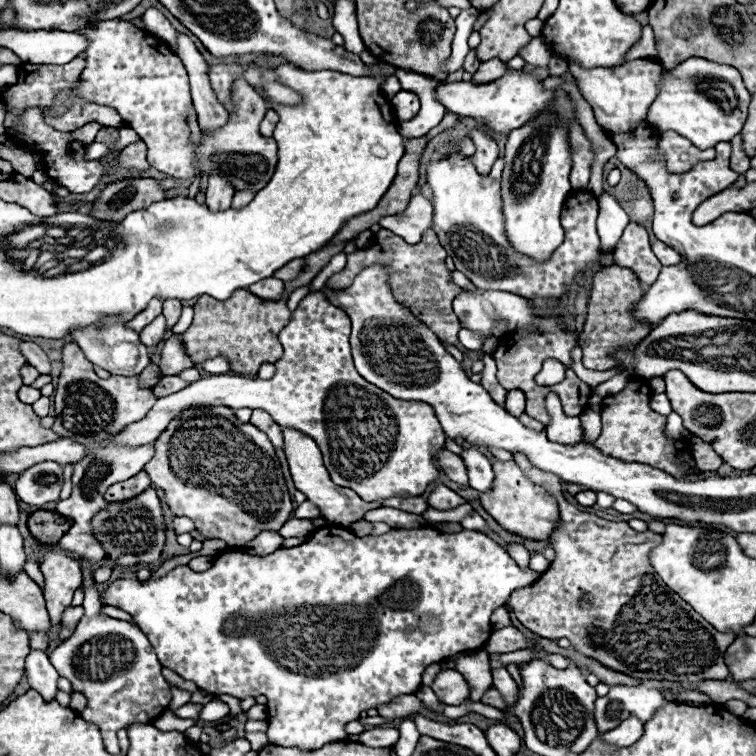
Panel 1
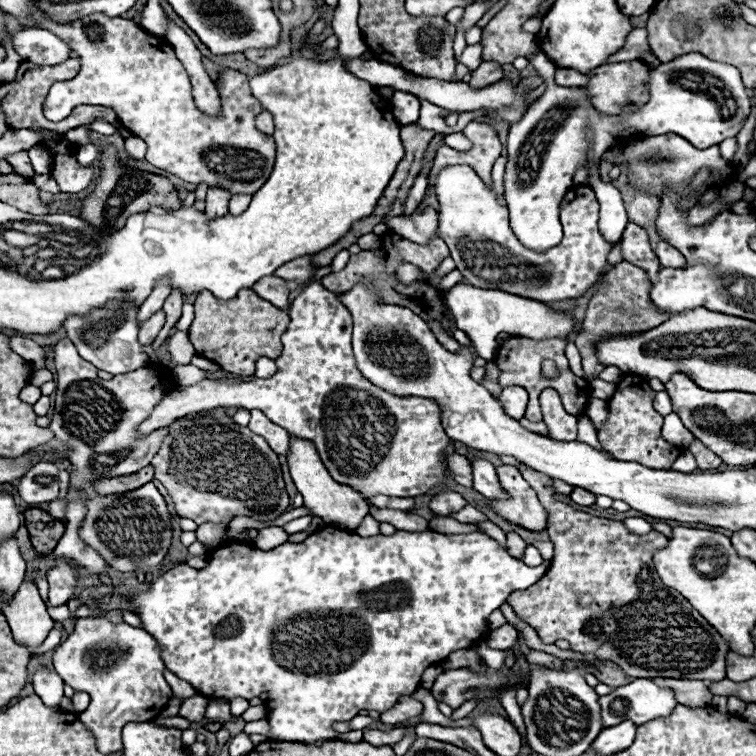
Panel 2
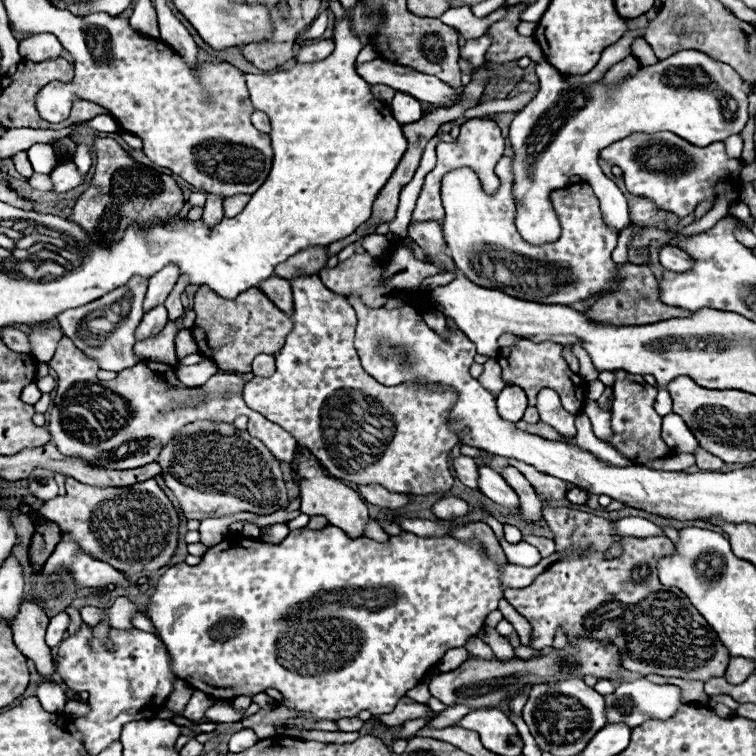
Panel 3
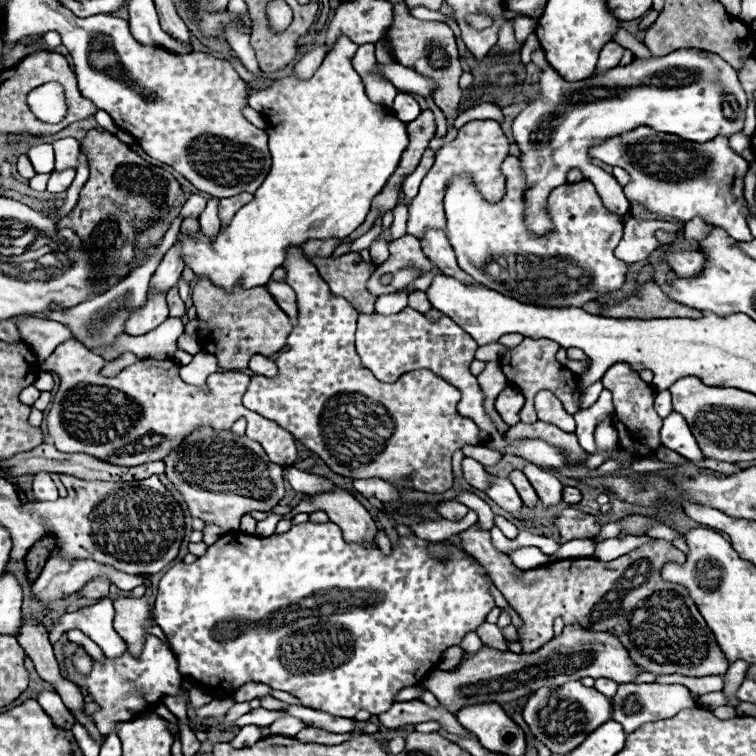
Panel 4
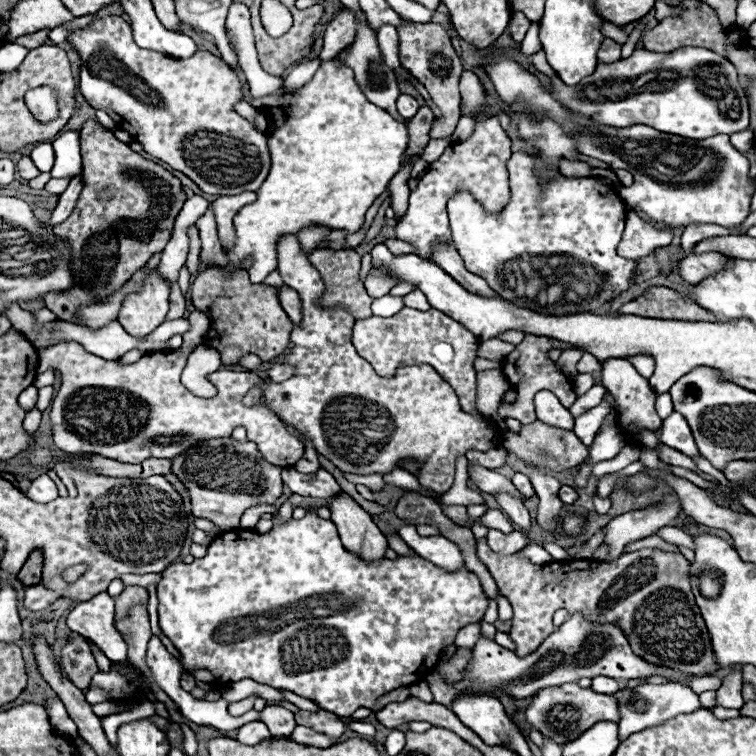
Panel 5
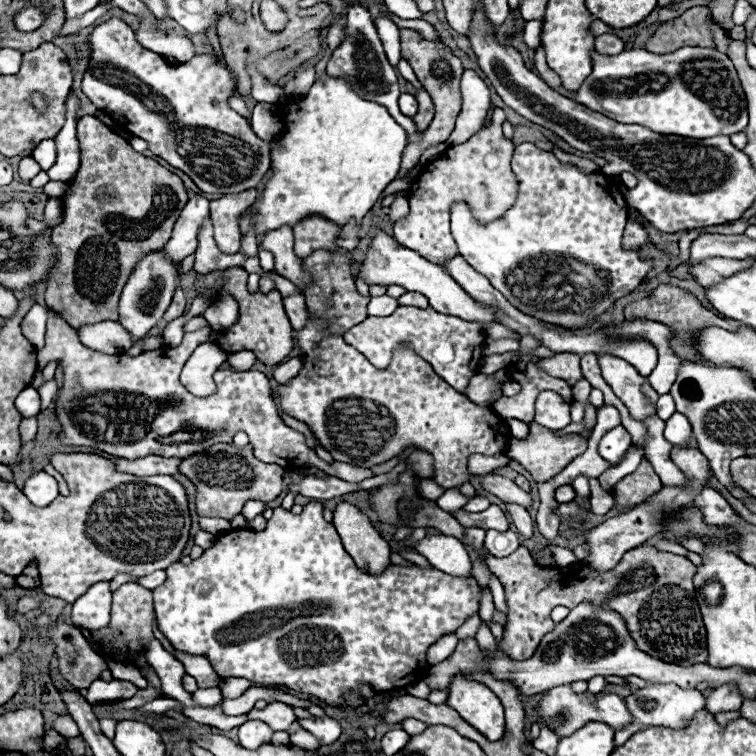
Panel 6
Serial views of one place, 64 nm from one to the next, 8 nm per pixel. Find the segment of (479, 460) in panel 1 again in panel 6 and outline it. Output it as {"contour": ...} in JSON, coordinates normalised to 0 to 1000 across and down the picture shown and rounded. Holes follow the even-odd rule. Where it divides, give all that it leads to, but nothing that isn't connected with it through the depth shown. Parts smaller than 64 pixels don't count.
{"contour":[[[672,667],[672,677],[677,683],[677,693],[683,696],[685,706],[690,712],[704,712],[706,709],[706,690],[698,683],[698,675],[696,672],[685,672],[683,667]]]}

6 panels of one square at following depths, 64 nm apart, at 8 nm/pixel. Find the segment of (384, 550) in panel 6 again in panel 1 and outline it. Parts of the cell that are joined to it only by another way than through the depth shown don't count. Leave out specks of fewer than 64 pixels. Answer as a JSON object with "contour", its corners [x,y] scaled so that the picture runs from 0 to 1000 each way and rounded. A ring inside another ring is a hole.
{"contour":[[[376,566],[376,582],[378,582],[378,606],[381,606],[381,614],[384,614],[384,627],[389,632],[389,640],[392,646],[405,653],[405,661],[413,664],[415,669],[421,669],[426,685],[437,693],[447,693],[447,696],[455,696],[460,698],[463,693],[468,690],[476,690],[479,683],[503,669],[500,664],[481,664],[468,648],[463,646],[452,646],[452,643],[444,643],[439,635],[437,635],[437,627],[434,622],[429,619],[426,614],[426,601],[418,590],[418,585],[413,579],[407,579],[405,574],[394,571],[394,569],[386,569],[386,566]]]}

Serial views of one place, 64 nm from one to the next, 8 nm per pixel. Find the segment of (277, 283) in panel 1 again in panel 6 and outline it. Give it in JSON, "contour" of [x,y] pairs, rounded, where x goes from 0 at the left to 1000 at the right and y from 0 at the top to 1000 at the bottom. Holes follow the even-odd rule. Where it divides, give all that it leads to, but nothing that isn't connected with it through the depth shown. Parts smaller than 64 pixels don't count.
{"contour":[[[399,389],[378,392],[376,394],[376,407],[378,407],[378,415],[381,415],[384,426],[386,426],[386,434],[392,439],[397,439],[405,431],[405,421],[407,421],[405,402],[402,402],[402,392]]]}

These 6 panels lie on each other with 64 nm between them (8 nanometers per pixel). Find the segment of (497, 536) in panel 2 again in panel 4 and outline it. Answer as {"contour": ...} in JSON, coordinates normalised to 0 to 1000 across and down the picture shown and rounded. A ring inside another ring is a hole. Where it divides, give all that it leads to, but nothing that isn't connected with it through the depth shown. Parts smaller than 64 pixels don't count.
{"contour":[[[693,722],[685,725],[680,730],[675,730],[675,738],[680,741],[680,746],[685,746],[685,751],[712,751],[722,743],[728,743],[725,733],[720,733],[714,725],[709,722]]]}

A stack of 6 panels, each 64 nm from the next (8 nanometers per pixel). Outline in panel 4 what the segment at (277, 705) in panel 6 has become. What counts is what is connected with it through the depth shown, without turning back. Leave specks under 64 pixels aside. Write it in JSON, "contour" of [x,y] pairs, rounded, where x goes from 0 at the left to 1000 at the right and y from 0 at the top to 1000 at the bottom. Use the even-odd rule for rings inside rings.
{"contour":[[[373,947],[370,952],[365,952],[362,958],[357,958],[358,972],[368,974],[389,974],[397,963],[402,963],[405,958],[399,958],[397,952],[386,950],[386,947]]]}

